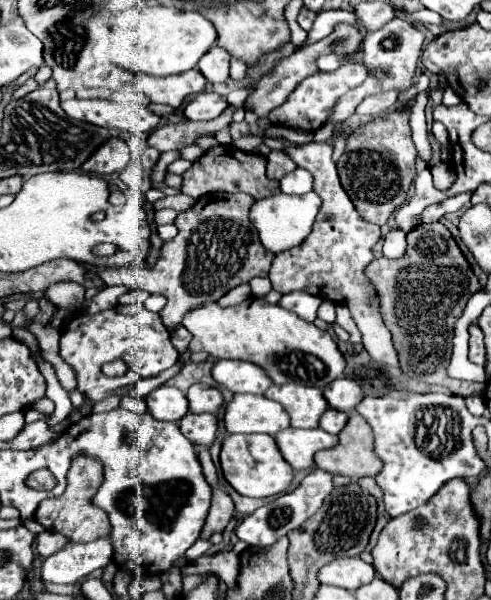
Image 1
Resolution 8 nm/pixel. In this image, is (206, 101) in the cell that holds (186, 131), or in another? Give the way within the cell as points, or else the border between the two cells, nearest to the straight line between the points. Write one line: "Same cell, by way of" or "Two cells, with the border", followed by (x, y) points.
Two cells, with the border (183, 118), (192, 121), (214, 120), (215, 118), (221, 117), (221, 114), (224, 113), (224, 111), (230, 106)

